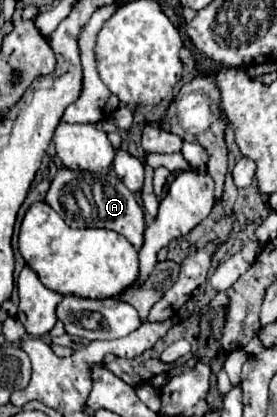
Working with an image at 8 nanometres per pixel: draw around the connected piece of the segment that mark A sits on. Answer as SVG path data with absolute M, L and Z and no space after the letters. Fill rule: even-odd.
M58 169L52 179L52 185L46 193L46 203L60 215L70 227L104 227L124 235L136 249L144 245L144 207L138 203L138 197L118 179L114 171L108 173L88 173L88 171L72 171ZM82 193L88 199L82 203Z

